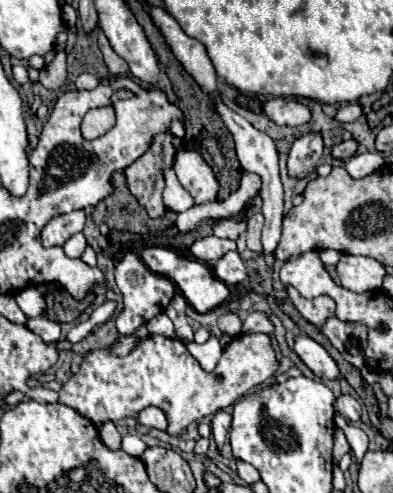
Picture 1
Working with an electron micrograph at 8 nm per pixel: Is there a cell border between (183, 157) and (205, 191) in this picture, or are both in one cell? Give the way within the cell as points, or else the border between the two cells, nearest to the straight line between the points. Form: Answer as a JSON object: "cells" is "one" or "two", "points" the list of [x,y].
{"cells":"one","points":[[205,190]]}

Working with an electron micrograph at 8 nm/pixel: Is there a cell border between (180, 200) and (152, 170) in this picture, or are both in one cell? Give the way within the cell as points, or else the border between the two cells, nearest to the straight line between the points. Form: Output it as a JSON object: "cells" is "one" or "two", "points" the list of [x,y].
{"cells":"two","points":[[167,210],[166,205],[164,204],[164,199],[162,198],[162,192],[165,184],[163,171],[165,169],[168,169],[169,167],[173,167]]}

